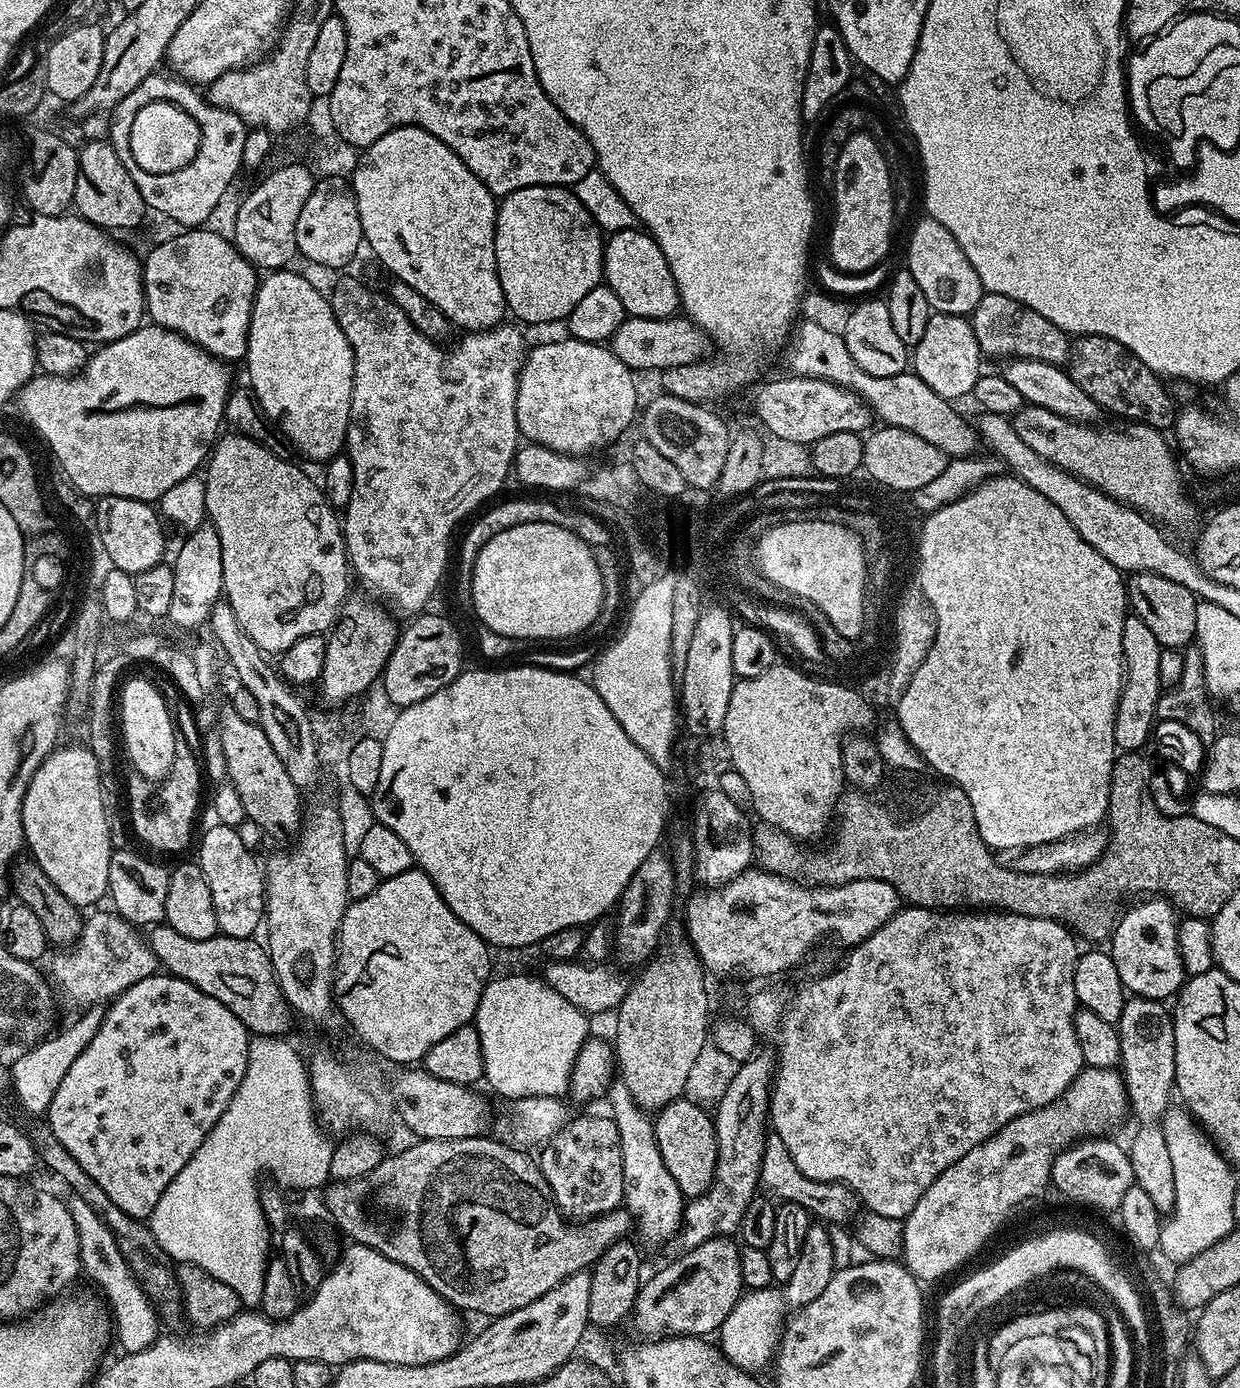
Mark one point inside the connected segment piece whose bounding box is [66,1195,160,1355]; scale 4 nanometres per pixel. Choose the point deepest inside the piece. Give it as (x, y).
(135, 1321)

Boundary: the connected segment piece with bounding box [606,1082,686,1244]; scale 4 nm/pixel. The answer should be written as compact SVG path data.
M621 1082L613 1083L606 1093L607 1100L612 1107L610 1117L618 1128L618 1142L621 1143L623 1207L632 1215L635 1235L640 1235L648 1244L660 1244L667 1236L675 1237L679 1233L684 1223L686 1197L664 1166L656 1145L653 1121L636 1104L626 1086Z

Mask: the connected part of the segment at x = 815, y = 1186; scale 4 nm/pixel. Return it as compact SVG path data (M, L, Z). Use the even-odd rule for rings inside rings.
M769 1131L764 1138L760 1183L765 1189L768 1187L773 1192L771 1195L777 1201L802 1206L817 1221L827 1222L829 1225L844 1224L848 1219L849 1223L858 1212L856 1195L846 1185L827 1184L806 1178L806 1174L802 1174L802 1170L798 1170L798 1166L794 1166L794 1158L790 1158L790 1150L786 1150L782 1138L778 1138L778 1134L773 1131Z

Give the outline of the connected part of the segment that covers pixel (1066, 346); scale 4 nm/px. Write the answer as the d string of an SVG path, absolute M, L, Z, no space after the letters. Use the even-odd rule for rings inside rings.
M985 292L978 306L970 314L972 329L978 338L978 346L985 357L1004 356L1019 358L1029 356L1031 360L1041 360L1061 366L1067 365L1070 355L1070 336L1054 322L1036 313L1030 306L1006 298L1006 294Z

